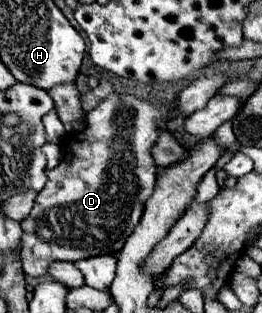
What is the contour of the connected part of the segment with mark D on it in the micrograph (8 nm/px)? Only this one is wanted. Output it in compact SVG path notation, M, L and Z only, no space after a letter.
M109 94L95 110L87 114L87 128L77 136L65 140L65 158L63 162L47 170L47 184L37 194L35 204L29 216L21 222L23 228L23 272L27 276L43 276L53 260L77 262L91 256L115 254L123 248L123 242L129 238L133 228L143 216L145 200L153 194L157 180L157 166L151 158L151 148L159 136L157 120L161 114L167 118L171 106L161 108L151 102L139 100L131 94Z

